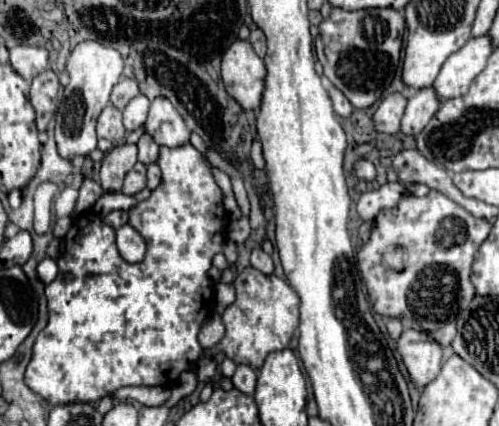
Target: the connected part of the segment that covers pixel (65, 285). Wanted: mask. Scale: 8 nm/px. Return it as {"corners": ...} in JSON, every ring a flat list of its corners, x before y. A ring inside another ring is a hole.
{"corners":[[181,144,177,148,169,148,169,146,161,146,159,148,159,158,157,164,161,168,161,184,151,192,151,196,143,202,137,202,137,206,133,206,129,210,129,224,143,236,145,244,147,244,147,254,145,260,139,264,129,264,119,256,119,250,115,246,115,236,113,236,113,228,107,226,95,212,85,212,85,214,77,214,73,218,73,224,69,228,69,232,65,234,65,252,57,264,59,264,59,276,45,286,45,296,49,302,49,322,47,326,39,332,35,344,33,344,33,356,31,362,25,370,25,384,39,396,43,396,47,402,51,404,71,404,71,402,95,402,101,400,105,394,115,392,121,386,157,386,157,384,165,384,165,386,175,386,179,380,179,374,185,370,193,370,197,366,199,354,201,354,201,344,197,340,197,334,201,330,203,320,209,316,211,310,211,302,213,302,213,284,207,278,207,270,211,268,211,260,217,252,223,250,225,244,225,234,227,234,227,226,229,226,229,216,227,210,223,206,223,192,217,186,213,172,211,172,211,164,203,158,203,154,191,146,191,144],[63,274,71,274,73,280,63,280]]}

